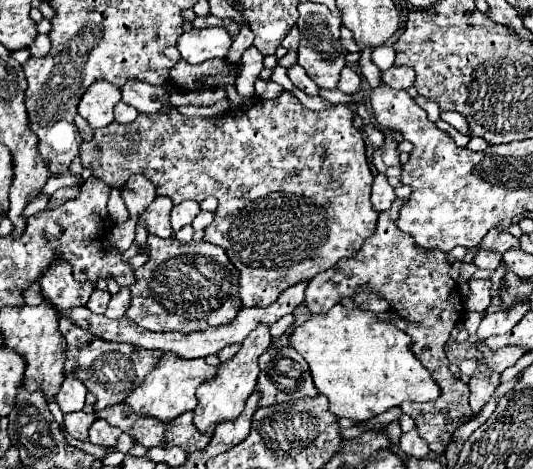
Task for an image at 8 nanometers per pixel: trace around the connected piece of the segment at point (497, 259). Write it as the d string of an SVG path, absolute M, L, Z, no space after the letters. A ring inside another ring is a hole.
M479 251L473 259L473 263L481 269L495 269L501 263L501 253L499 251Z

